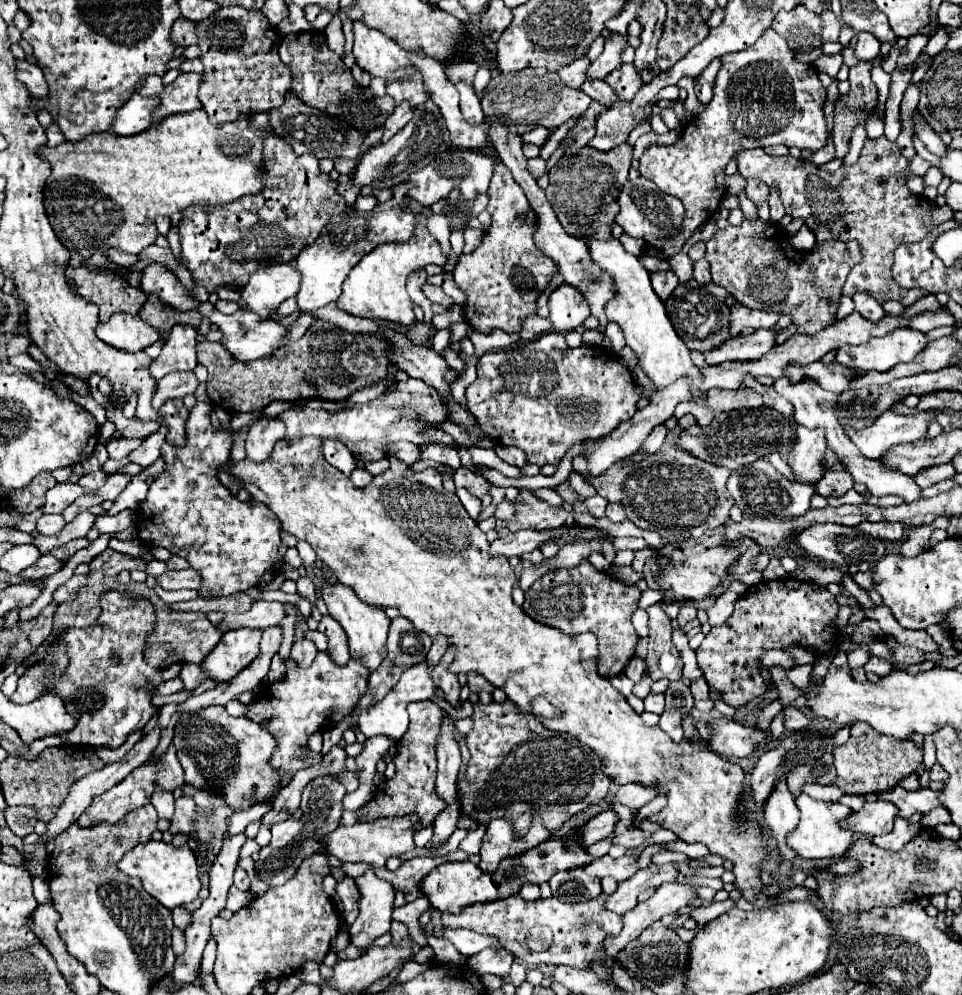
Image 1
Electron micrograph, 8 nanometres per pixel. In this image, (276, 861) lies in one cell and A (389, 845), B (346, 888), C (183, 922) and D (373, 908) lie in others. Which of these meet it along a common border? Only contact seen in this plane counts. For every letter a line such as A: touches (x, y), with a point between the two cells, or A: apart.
A: touches (325, 835)
B: apart
C: apart
D: apart

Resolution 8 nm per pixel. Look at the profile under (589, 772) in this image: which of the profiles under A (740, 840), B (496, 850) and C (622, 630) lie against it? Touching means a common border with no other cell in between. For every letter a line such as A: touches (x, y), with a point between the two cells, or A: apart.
A: touches (575, 738)
B: touches (529, 827)
C: apart

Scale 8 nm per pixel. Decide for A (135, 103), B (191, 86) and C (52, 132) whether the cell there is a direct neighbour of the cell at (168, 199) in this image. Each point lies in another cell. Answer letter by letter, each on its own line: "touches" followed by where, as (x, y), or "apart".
A: touches (130, 134)
B: touches (177, 113)
C: touches (55, 145)

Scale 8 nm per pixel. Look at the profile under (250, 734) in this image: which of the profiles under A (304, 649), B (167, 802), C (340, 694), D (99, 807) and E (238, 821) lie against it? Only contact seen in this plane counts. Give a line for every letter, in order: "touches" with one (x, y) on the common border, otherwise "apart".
A: apart
B: apart
C: touches (272, 750)
D: touches (179, 762)
E: touches (251, 805)

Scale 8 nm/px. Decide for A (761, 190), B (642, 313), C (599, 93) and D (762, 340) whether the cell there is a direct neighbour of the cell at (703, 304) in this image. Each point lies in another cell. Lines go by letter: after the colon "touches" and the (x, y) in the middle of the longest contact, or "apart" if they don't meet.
A: apart
B: touches (674, 328)
C: apart
D: touches (716, 344)

